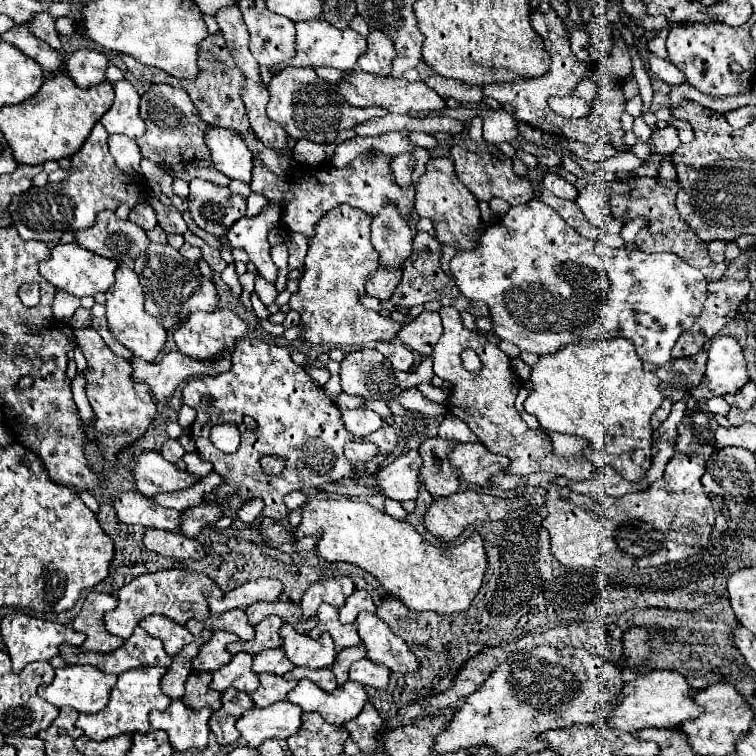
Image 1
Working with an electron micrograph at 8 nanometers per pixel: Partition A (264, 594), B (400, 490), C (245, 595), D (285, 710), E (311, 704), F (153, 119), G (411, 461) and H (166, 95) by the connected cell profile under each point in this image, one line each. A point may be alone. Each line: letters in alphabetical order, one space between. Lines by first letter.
A C
B G
D
E
F H

